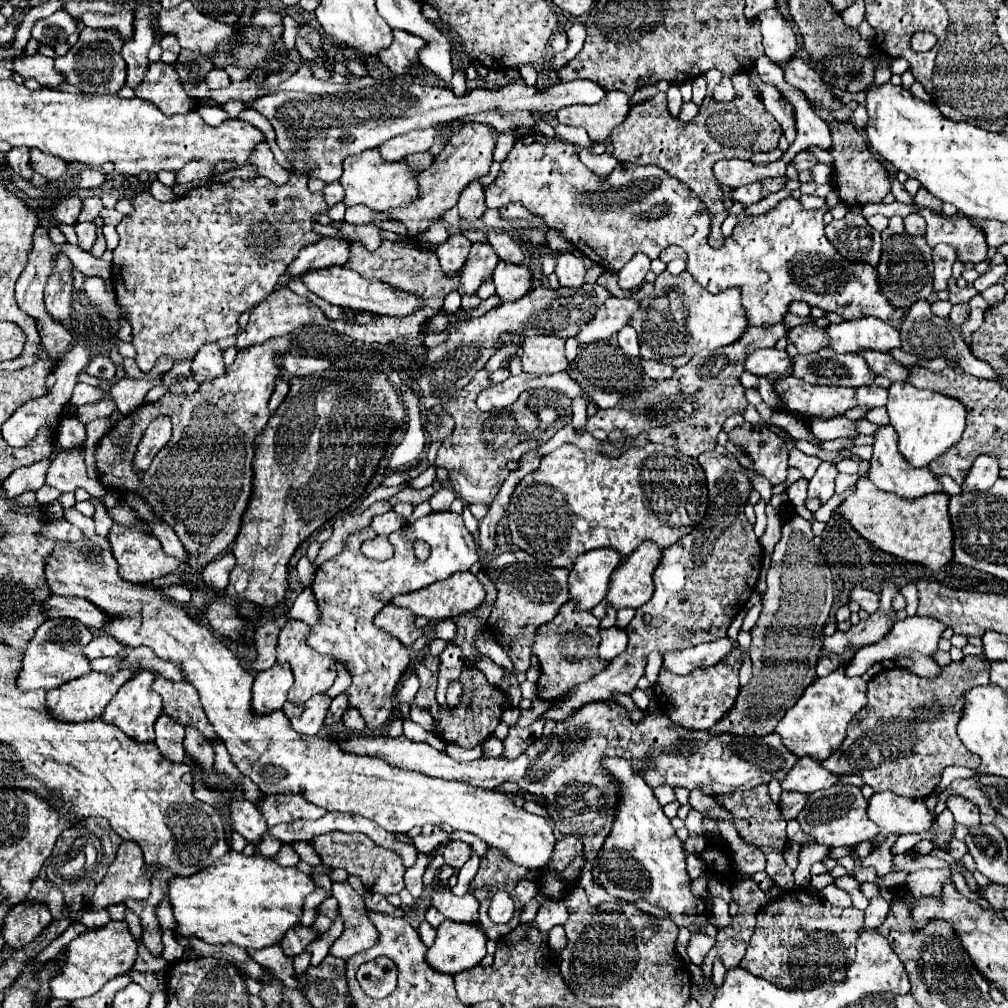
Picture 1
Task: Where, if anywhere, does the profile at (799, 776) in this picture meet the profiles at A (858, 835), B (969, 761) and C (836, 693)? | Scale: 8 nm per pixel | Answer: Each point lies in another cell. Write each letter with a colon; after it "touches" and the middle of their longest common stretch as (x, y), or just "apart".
A: touches (821, 789)
B: touches (828, 769)
C: touches (811, 757)

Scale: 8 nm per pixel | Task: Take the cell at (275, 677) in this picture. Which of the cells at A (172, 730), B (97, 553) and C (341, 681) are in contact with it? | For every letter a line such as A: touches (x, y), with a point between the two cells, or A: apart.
A: apart
B: touches (250, 701)
C: apart

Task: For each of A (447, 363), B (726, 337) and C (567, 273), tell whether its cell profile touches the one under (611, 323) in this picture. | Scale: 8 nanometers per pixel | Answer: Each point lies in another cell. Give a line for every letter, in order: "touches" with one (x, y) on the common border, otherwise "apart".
A: touches (592, 317)
B: touches (633, 313)
C: apart

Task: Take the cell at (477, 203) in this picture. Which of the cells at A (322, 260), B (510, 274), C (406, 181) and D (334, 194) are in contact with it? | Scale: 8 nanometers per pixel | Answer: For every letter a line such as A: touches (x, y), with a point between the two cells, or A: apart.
A: apart
B: apart
C: apart
D: apart

